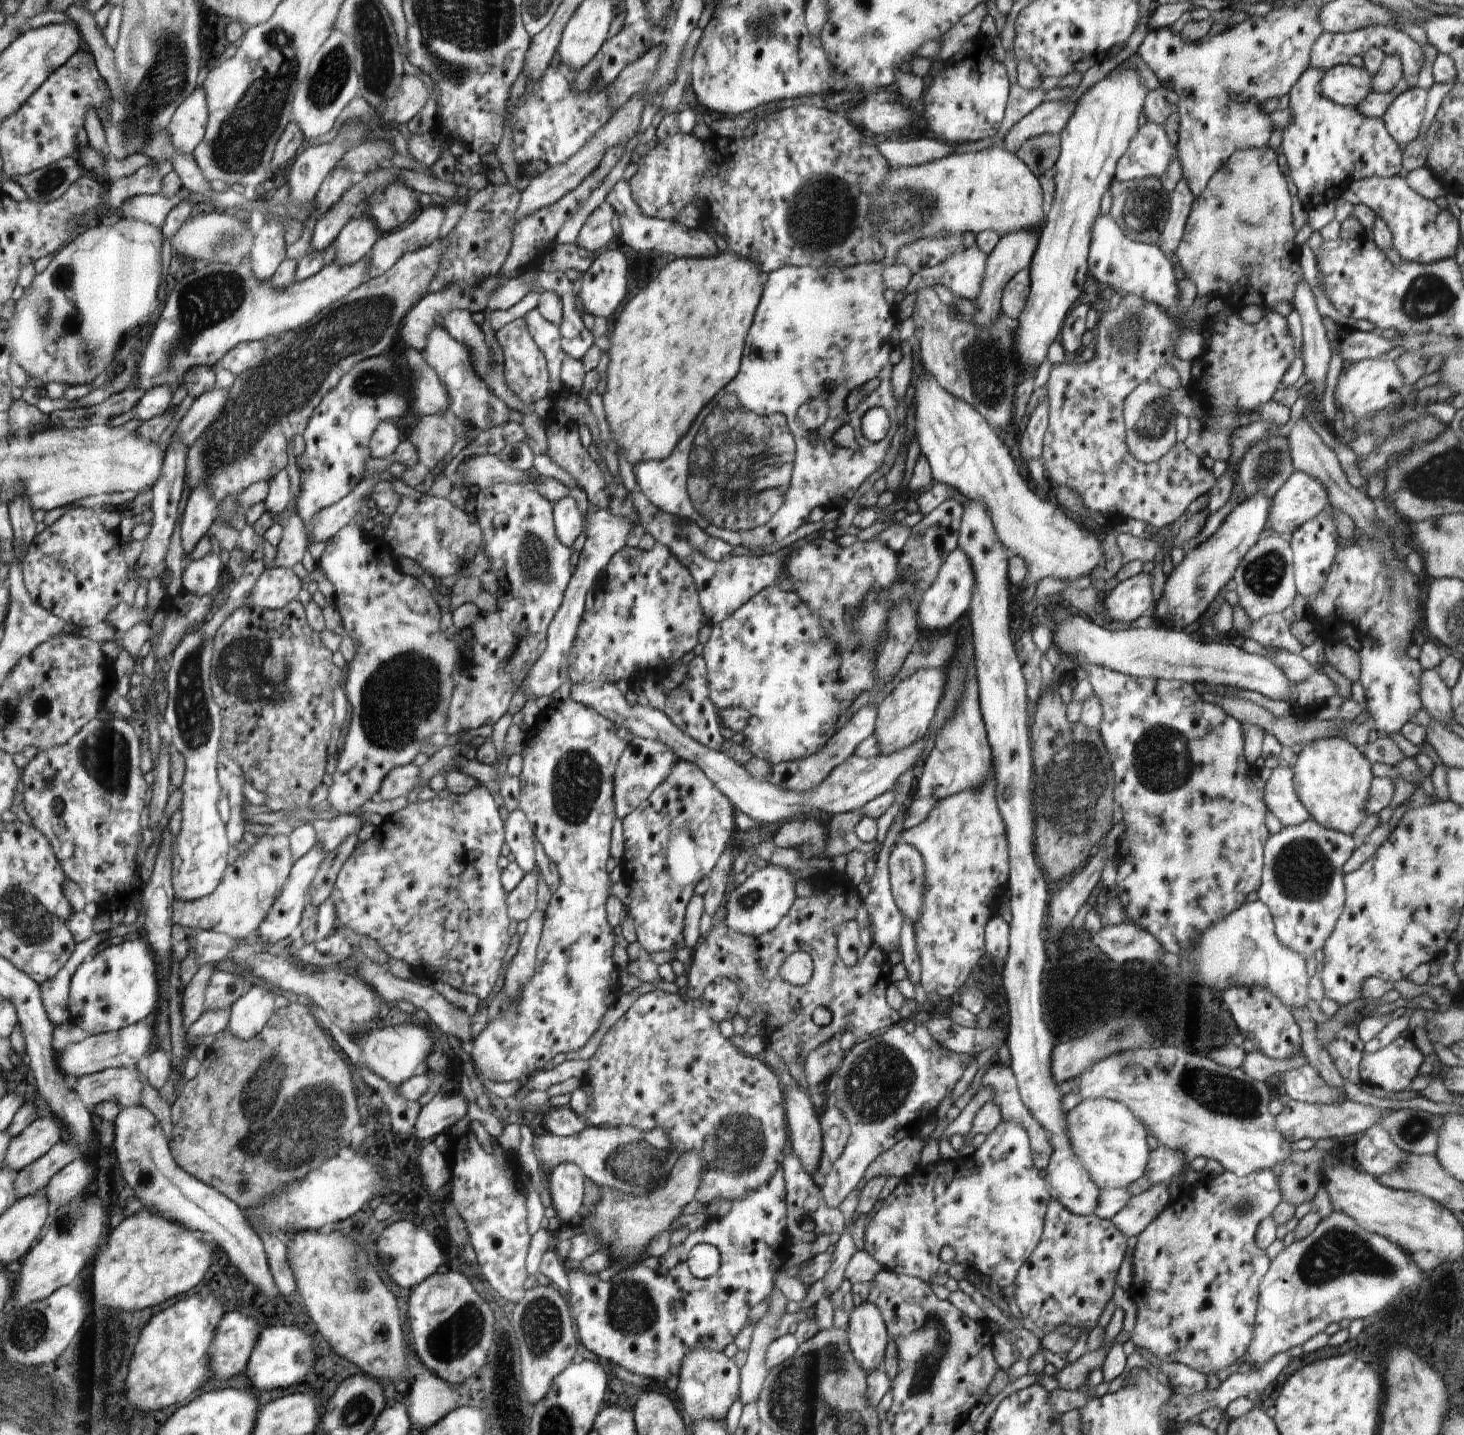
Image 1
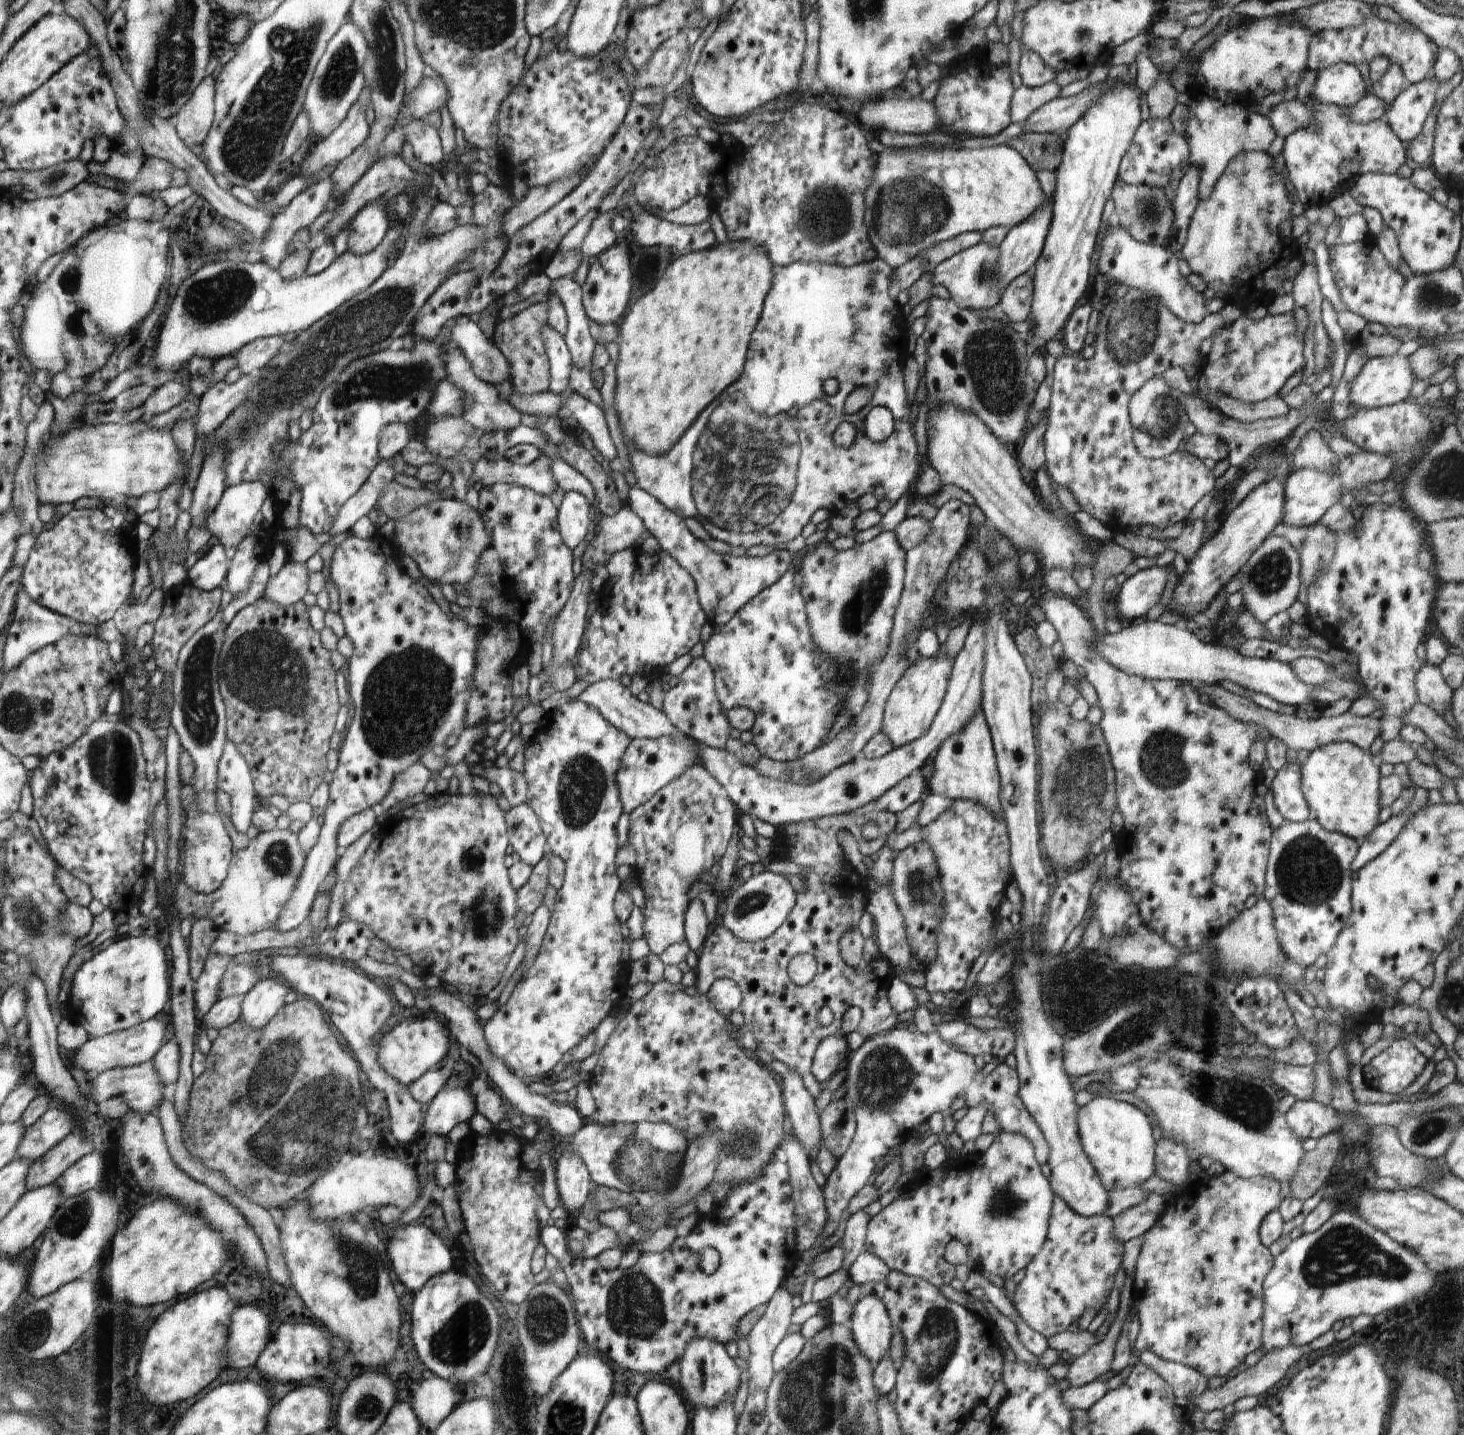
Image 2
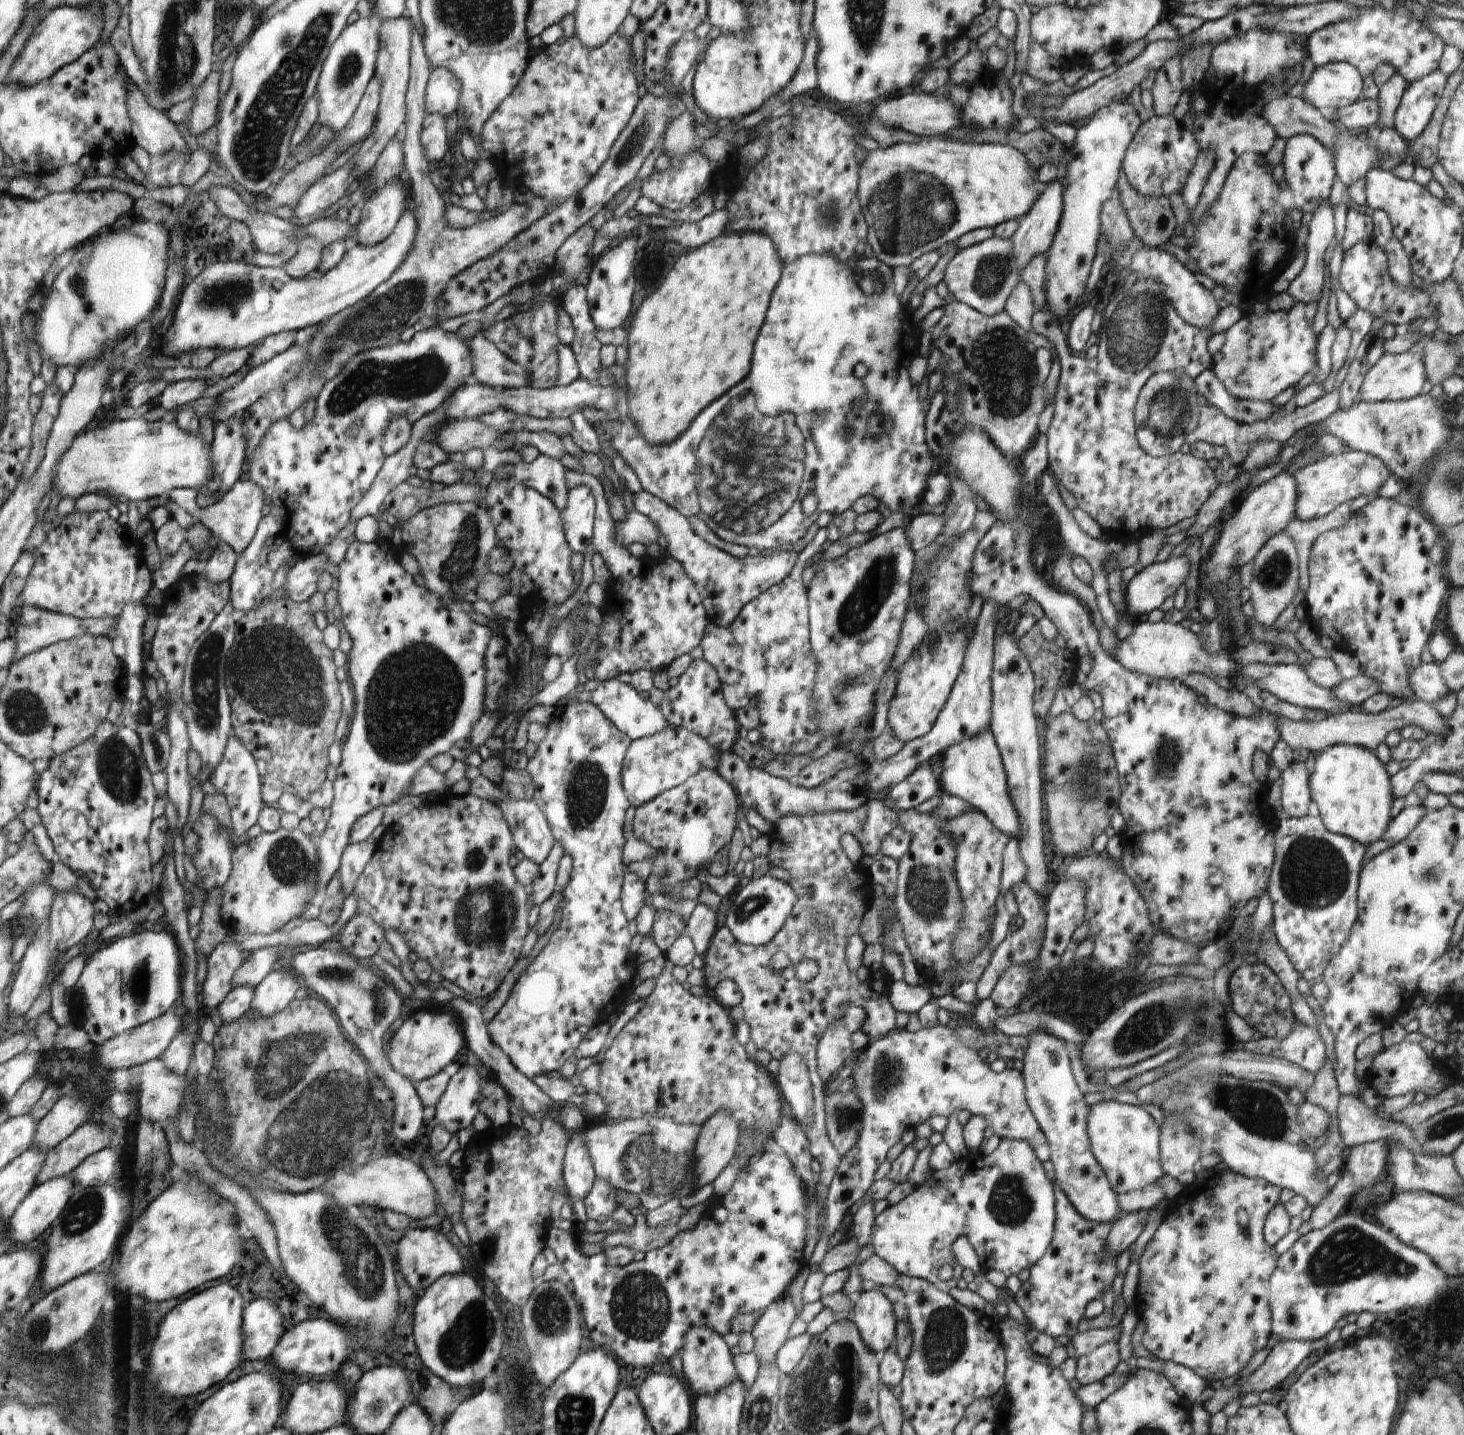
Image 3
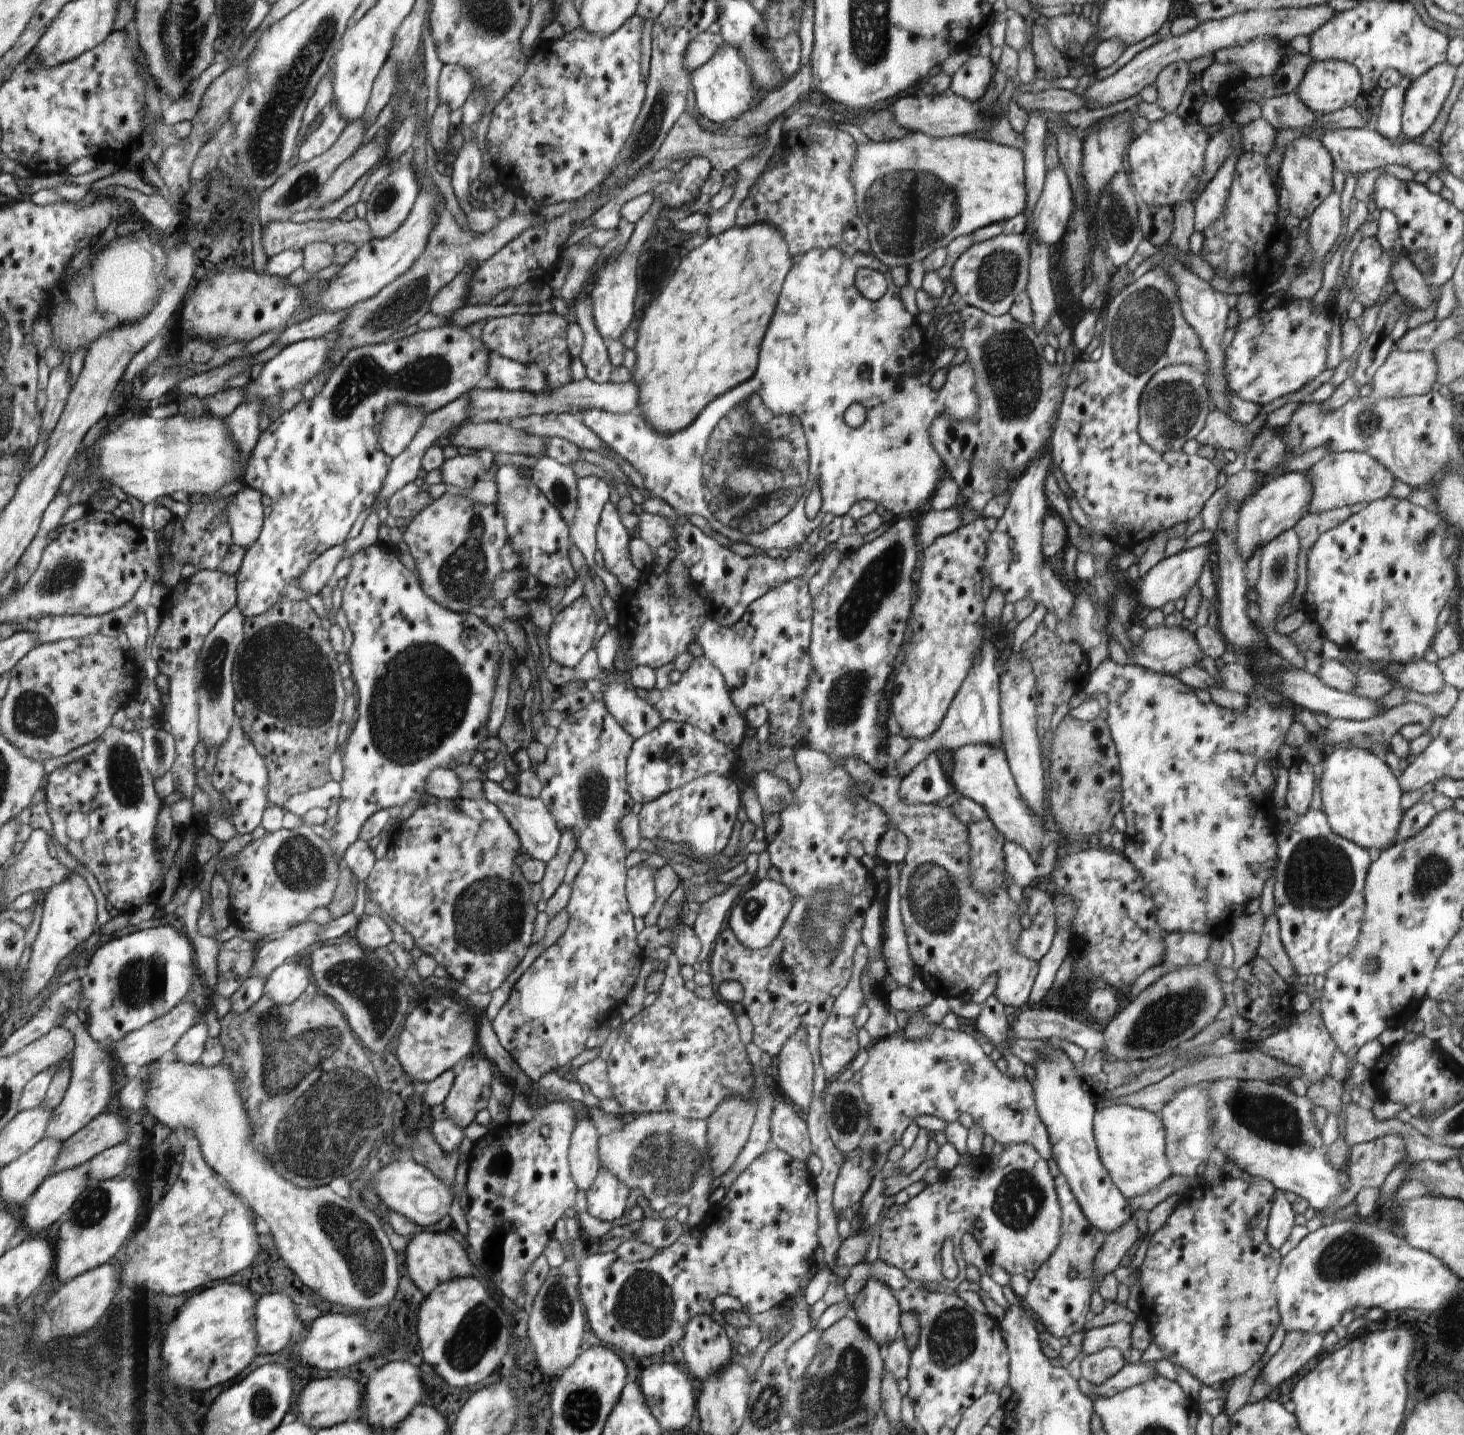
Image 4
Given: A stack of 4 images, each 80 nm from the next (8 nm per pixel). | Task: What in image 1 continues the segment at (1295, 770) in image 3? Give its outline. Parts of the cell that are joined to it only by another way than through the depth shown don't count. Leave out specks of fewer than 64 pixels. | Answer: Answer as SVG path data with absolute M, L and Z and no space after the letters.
M1292 766L1274 767L1265 782L1264 802L1283 827L1298 826L1311 818L1296 794Z

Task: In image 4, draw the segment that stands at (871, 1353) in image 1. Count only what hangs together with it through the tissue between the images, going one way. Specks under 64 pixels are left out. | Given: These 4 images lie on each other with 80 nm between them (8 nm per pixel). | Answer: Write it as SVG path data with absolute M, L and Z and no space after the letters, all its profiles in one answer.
M870 1278L851 1300L852 1315L870 1339L880 1347L882 1358L887 1347L899 1338L901 1308L886 1283Z

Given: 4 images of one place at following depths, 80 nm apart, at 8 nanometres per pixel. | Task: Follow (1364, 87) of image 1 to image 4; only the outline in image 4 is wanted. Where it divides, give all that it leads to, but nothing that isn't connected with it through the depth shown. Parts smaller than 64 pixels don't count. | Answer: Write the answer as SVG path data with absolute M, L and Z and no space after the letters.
M1325 59L1312 63L1304 78L1298 85L1296 96L1315 114L1325 115L1344 107L1349 107L1359 101L1361 90L1361 76L1352 64L1334 59Z

